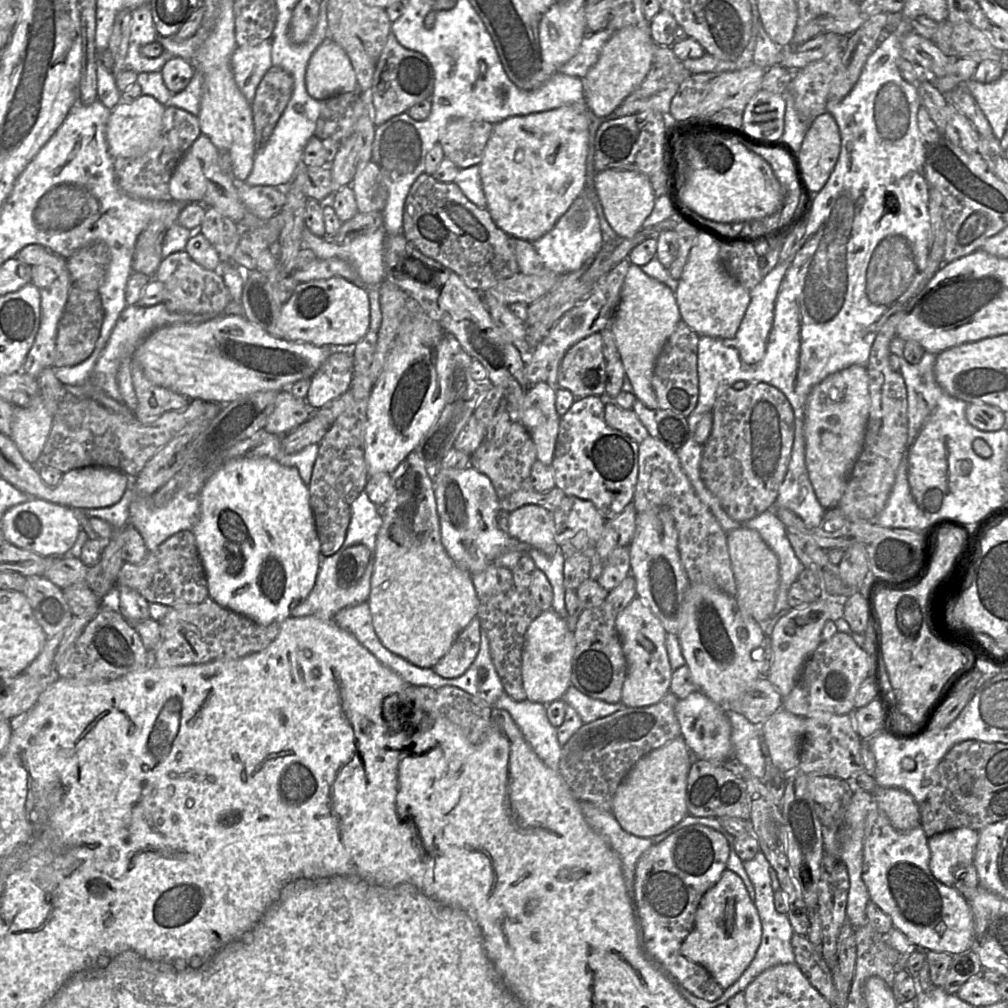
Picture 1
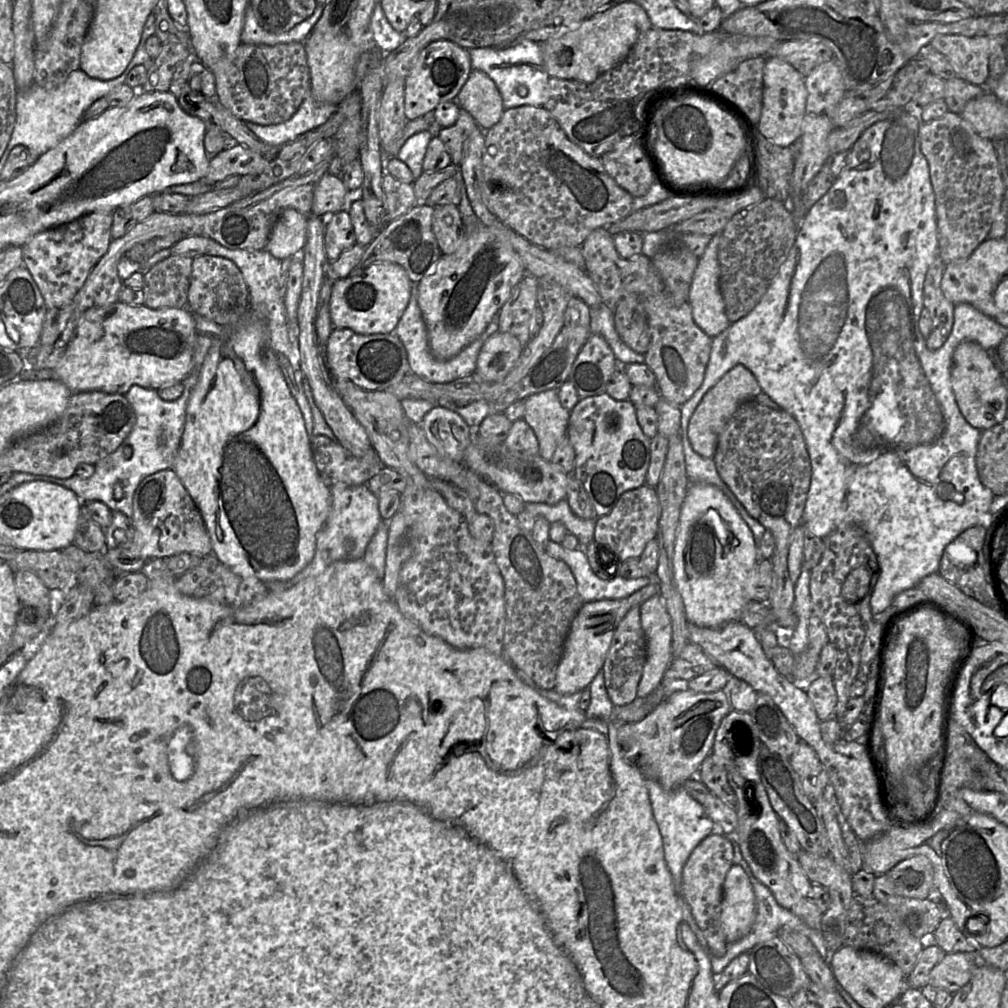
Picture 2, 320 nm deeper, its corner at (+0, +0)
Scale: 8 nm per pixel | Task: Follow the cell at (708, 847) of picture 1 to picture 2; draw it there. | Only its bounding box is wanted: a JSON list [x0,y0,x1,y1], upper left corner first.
[680,831,734,957]

